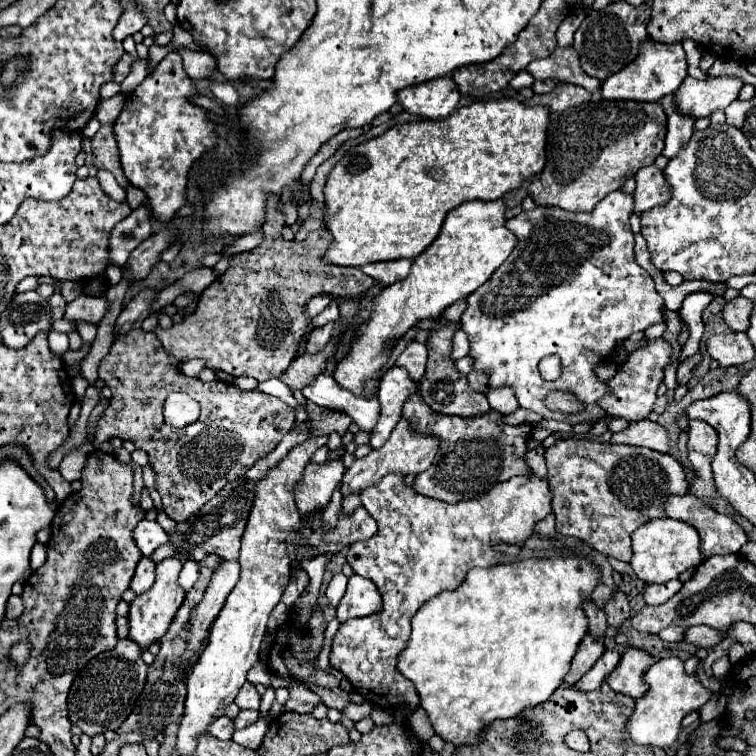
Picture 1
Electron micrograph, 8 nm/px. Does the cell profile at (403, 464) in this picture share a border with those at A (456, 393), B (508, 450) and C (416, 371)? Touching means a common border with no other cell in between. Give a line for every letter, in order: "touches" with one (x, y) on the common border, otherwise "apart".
A: apart
B: touches (424, 434)
C: apart

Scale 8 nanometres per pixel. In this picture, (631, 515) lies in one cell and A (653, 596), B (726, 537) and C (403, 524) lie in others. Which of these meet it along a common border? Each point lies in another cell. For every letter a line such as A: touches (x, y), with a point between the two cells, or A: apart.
A: apart
B: touches (668, 498)
C: touches (551, 493)

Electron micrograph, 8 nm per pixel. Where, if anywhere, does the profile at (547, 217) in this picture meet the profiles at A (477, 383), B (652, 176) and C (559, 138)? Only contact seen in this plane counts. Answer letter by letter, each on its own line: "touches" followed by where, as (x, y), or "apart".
A: touches (484, 375)
B: touches (633, 203)
C: touches (578, 211)

